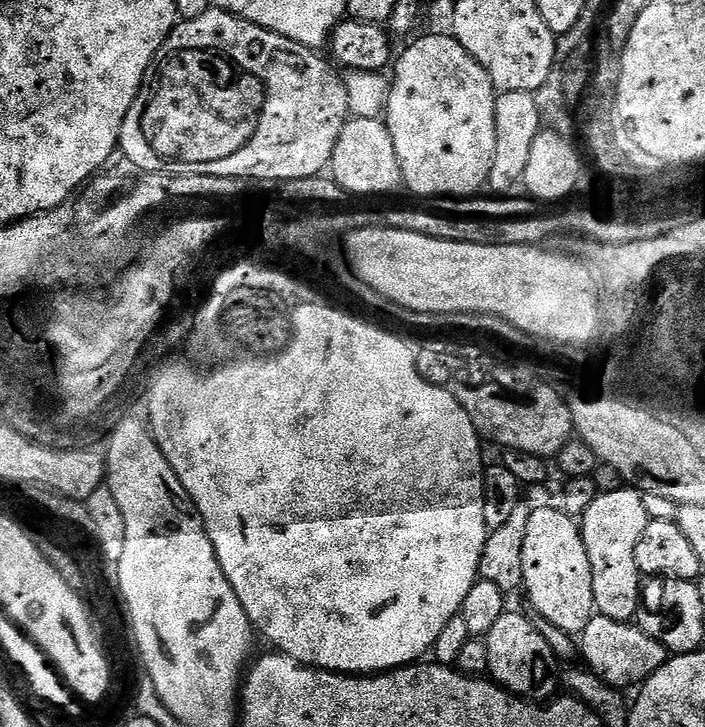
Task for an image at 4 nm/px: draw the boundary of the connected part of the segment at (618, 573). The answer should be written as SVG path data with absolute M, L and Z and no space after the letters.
M631 486L613 492L600 492L584 511L580 533L584 536L586 554L590 558L594 602L599 615L628 622L640 611L642 577L638 562L634 562L634 550L638 547L638 538L642 538L642 530L646 530L648 521L644 496Z

